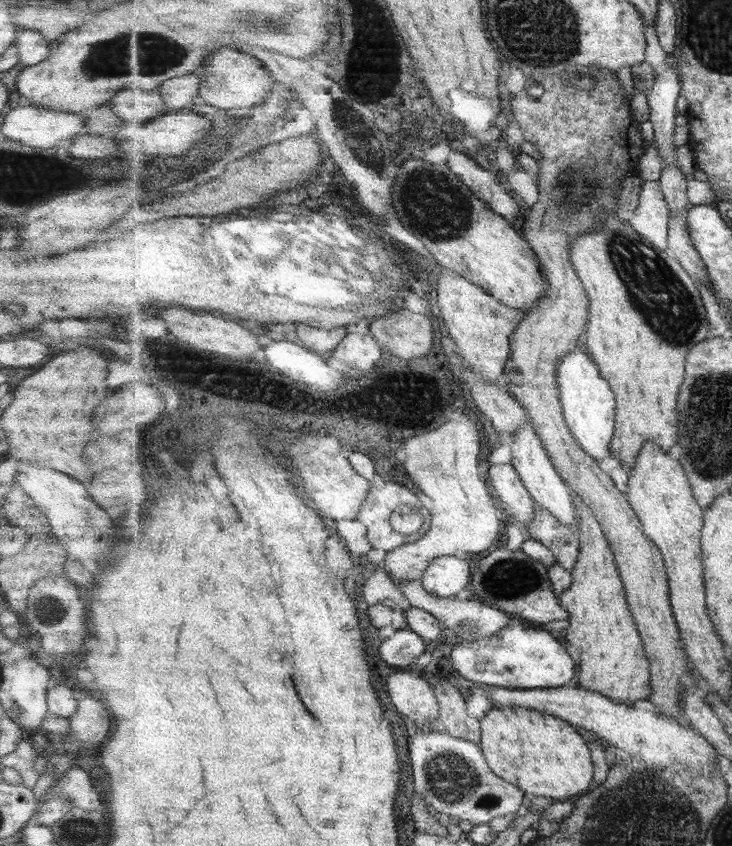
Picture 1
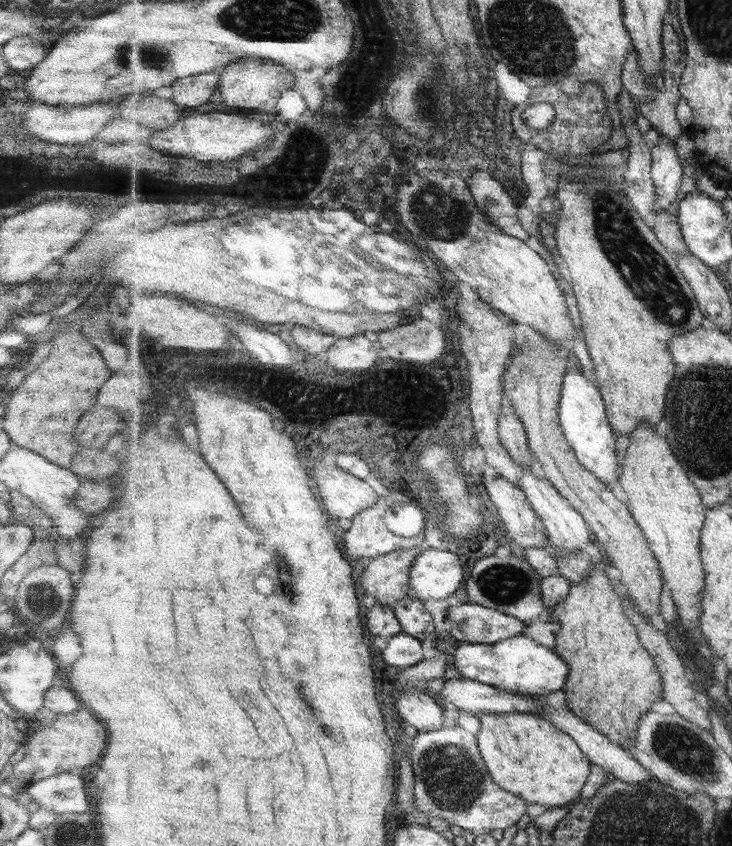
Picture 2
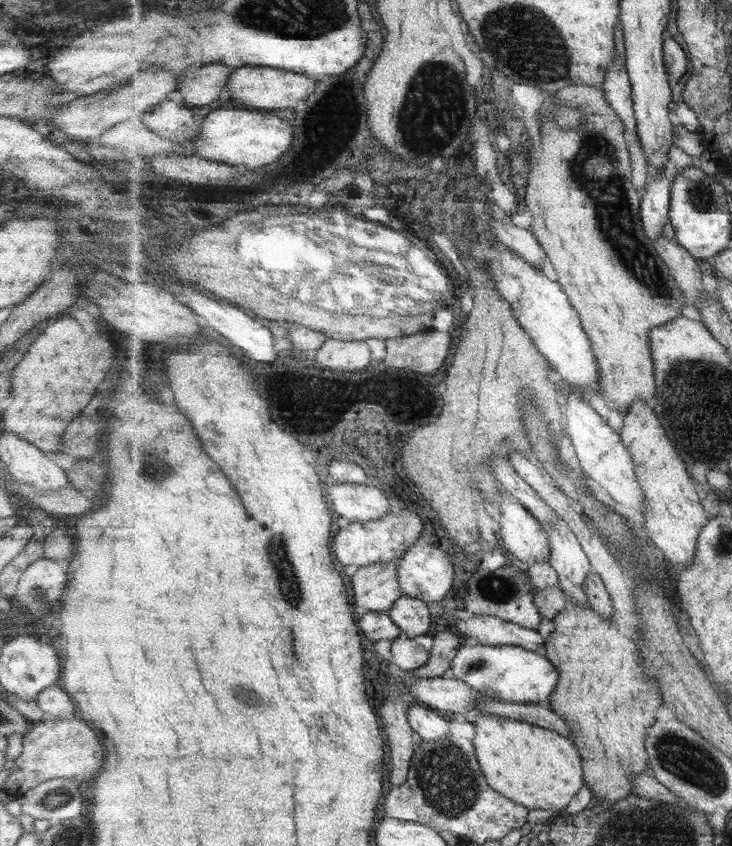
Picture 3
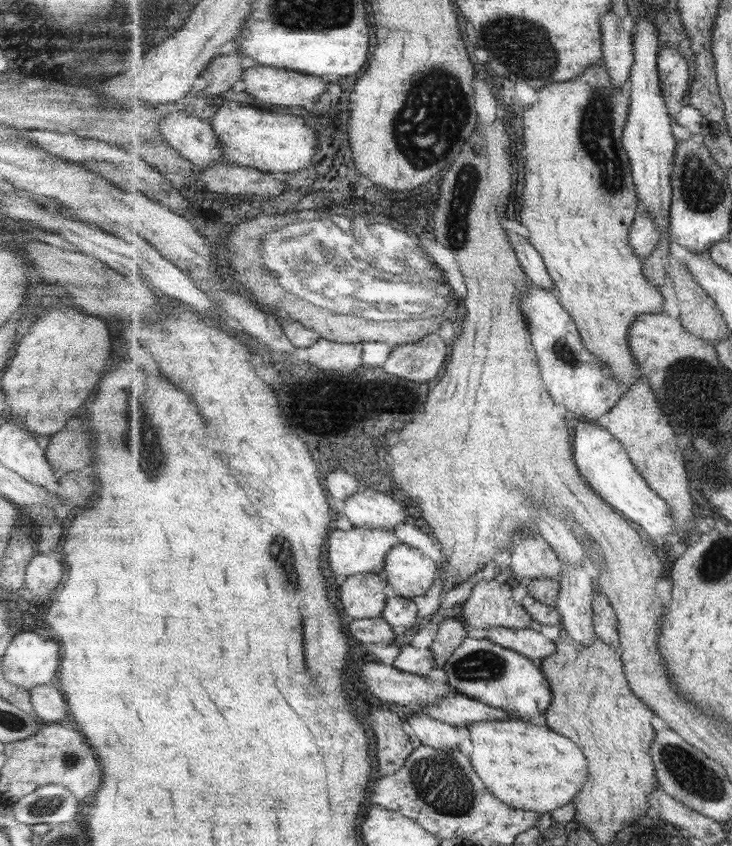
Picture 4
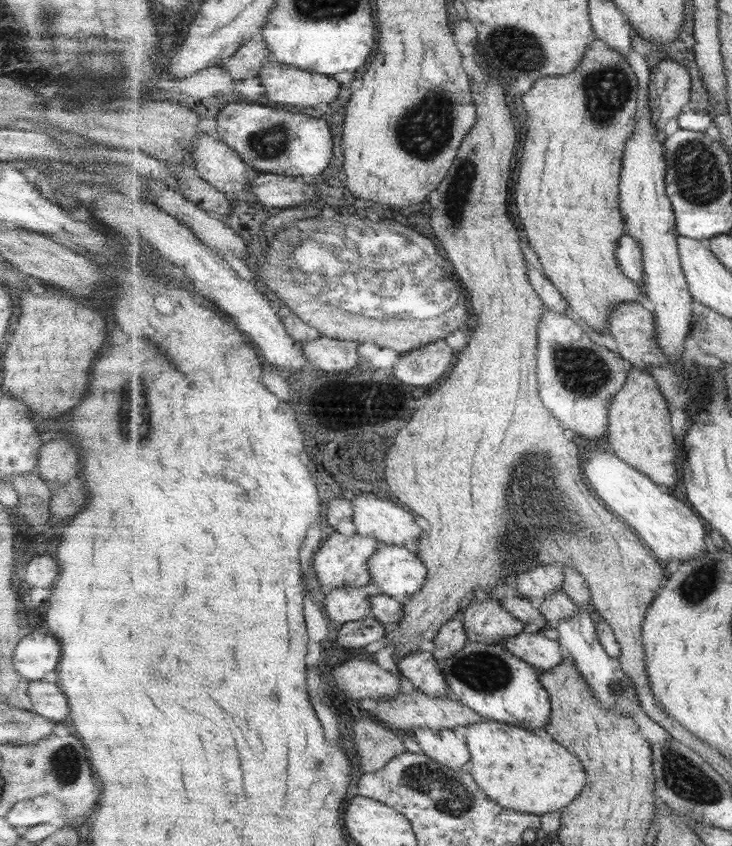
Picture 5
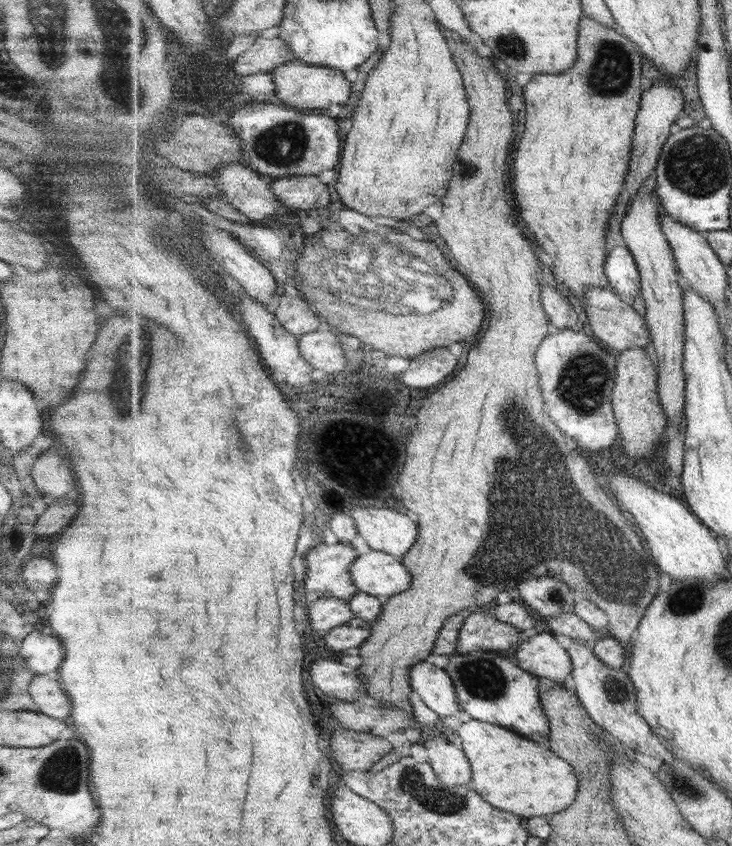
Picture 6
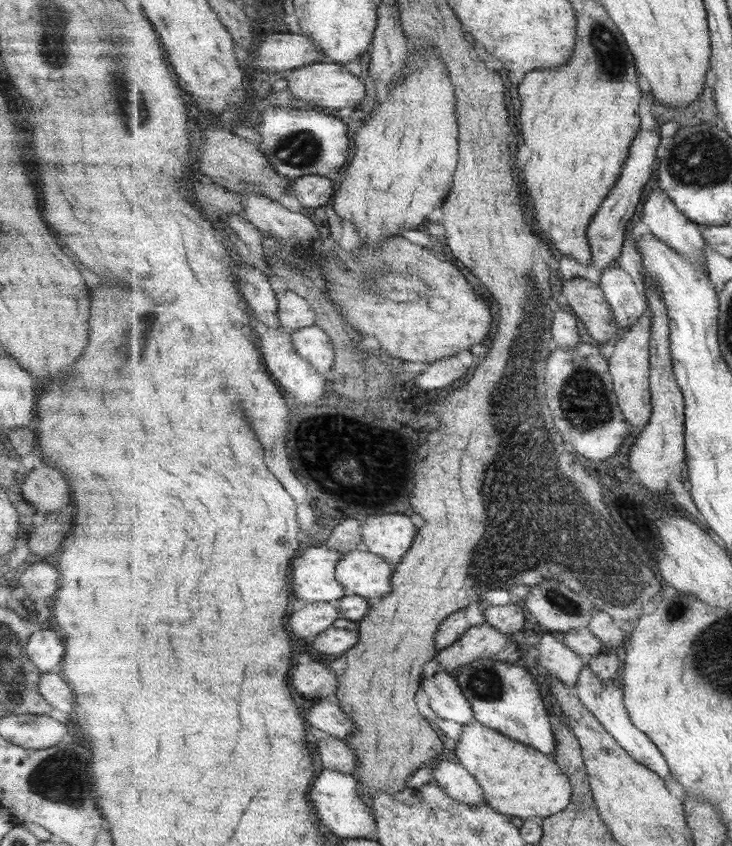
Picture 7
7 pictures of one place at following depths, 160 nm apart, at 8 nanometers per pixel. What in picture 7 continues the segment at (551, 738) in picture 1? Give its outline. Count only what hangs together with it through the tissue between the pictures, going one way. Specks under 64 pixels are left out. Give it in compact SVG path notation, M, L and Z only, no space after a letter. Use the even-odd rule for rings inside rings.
M472 722L463 726L461 738L453 747L458 760L483 786L487 804L499 812L503 810L503 814L524 820L544 820L571 804L574 788L557 762L531 746L515 742L502 731Z

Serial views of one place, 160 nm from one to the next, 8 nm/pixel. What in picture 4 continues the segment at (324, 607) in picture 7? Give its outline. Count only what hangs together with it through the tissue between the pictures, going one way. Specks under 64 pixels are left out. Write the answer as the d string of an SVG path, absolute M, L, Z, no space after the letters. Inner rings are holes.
M384 571L347 577L338 592L347 622L382 616L390 590Z

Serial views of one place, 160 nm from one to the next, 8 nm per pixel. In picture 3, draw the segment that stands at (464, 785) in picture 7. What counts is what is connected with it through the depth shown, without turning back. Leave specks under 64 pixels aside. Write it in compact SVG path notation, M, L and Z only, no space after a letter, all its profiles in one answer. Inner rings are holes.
M411 704L408 710L408 721L422 740L441 740L450 735L452 722L443 713L422 704Z

